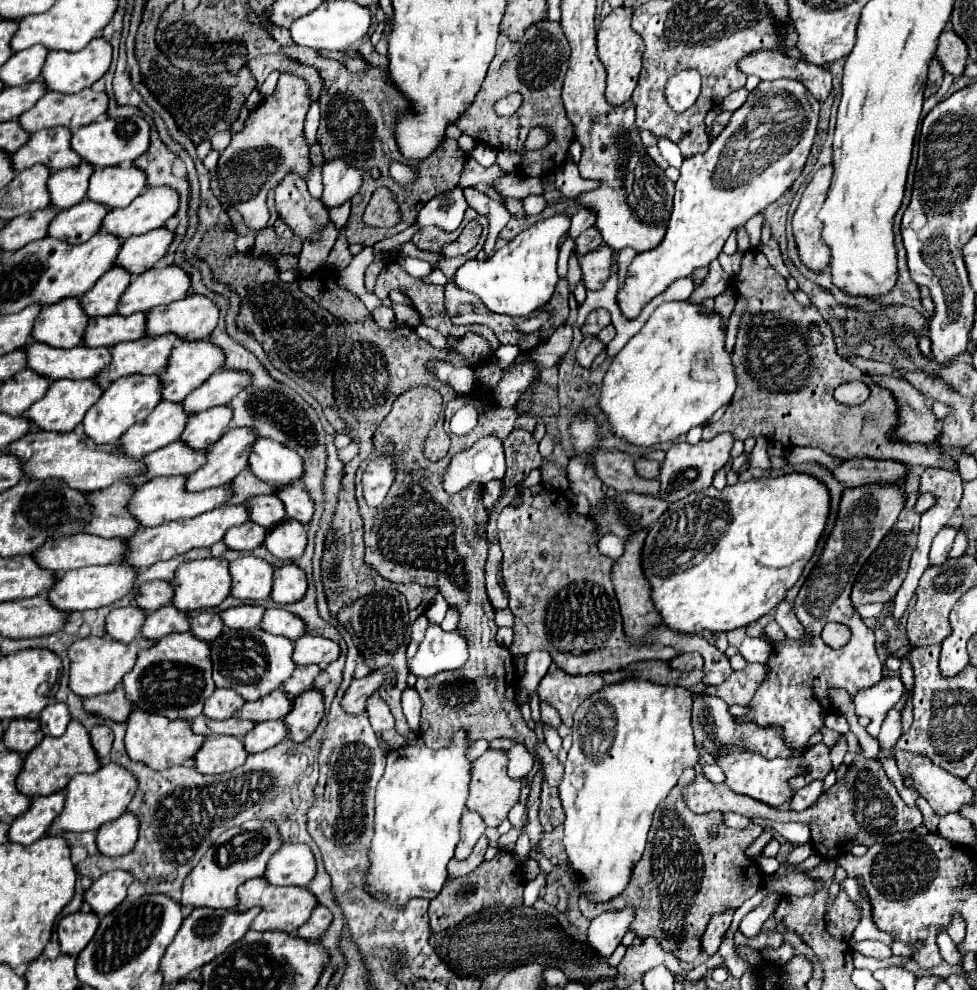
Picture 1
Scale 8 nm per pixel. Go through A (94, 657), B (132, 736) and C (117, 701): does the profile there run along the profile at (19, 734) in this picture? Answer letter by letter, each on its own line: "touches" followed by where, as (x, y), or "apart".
A: apart
B: apart
C: apart

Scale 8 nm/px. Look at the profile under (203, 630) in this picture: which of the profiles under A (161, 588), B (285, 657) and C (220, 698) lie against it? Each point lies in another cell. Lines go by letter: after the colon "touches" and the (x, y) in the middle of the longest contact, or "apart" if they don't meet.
A: apart
B: touches (218, 635)
C: apart

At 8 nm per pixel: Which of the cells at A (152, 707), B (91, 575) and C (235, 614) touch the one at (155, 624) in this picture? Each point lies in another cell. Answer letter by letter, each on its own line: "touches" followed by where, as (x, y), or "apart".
A: touches (171, 633)
B: apart
C: apart

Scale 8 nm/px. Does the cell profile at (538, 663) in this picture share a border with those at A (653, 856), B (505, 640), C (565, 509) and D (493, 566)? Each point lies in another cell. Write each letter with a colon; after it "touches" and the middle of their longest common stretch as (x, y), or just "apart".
A: apart
B: apart
C: touches (543, 649)
D: apart

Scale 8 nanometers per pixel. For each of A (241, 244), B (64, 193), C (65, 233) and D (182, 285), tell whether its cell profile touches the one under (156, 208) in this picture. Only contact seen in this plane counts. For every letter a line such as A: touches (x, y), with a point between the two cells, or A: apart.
A: apart
B: apart
C: touches (102, 219)
D: apart

